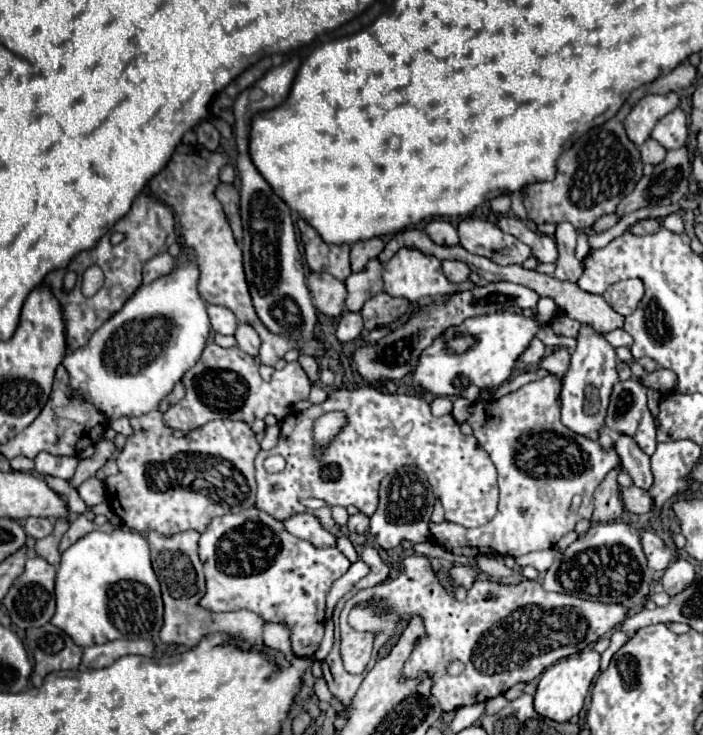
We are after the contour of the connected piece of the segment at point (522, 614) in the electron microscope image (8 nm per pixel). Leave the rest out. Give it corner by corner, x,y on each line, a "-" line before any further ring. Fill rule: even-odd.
410,555
402,561
402,571
396,579
388,579
372,589
360,591
356,597
350,599
350,609
356,605
368,605
370,601
376,601
378,607
386,607
388,613
396,613
398,619
410,621
412,617
422,617
424,621
424,637
420,637
414,643
414,649
404,663
400,681
408,679
424,679
428,677
432,681
430,693
438,699
442,711
454,711
464,705
484,703
496,695
502,695
516,683
530,683
532,679
540,677
540,673
554,665
556,661
580,653
590,643
598,641
602,635
608,635
618,623
622,623
628,615
628,609
624,605
616,603
598,603
598,601
586,601
564,593
550,593
544,591
538,581
522,579
516,585
508,585
496,579
476,579
472,587
466,593
466,599
458,601
456,597
450,597
444,587
440,585
438,577
434,575
428,557
422,555
-
452,659
464,661
466,669
464,673
452,677
448,675
446,667

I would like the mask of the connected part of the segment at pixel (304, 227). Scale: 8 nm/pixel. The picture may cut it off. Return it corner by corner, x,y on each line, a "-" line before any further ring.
298,221
300,239
306,253
306,263
314,273
330,273
336,279
344,281
350,271
350,245
330,245
320,239
316,229
312,229
306,221

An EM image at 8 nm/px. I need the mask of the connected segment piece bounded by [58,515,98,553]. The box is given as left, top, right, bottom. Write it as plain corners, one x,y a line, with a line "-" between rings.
78,515
78,517
70,523
70,529
64,533
64,537
62,537
62,541
60,541
58,551
60,551
60,553
64,553
72,543
76,543
80,537
84,537
84,535
86,535
86,533
90,533
90,531
94,531
96,527
98,527
96,523
88,521
84,515

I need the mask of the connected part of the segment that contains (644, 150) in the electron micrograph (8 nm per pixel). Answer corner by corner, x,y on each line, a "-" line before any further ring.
648,139
642,147
640,147
640,155
642,155
642,163
650,163
650,165
658,165
664,155
666,155
666,149
654,141
654,139

